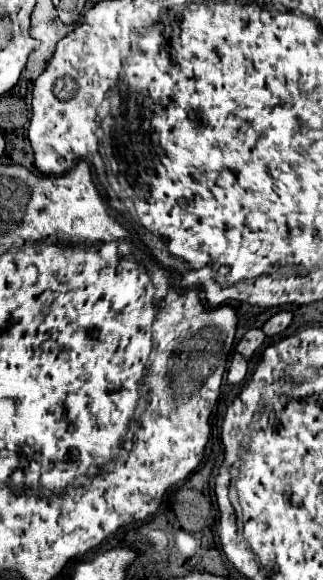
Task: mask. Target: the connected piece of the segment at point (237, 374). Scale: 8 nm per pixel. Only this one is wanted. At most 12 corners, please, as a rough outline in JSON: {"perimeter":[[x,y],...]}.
{"perimeter":[[234,354],[228,368],[230,384],[244,380],[248,362],[242,354]]}

